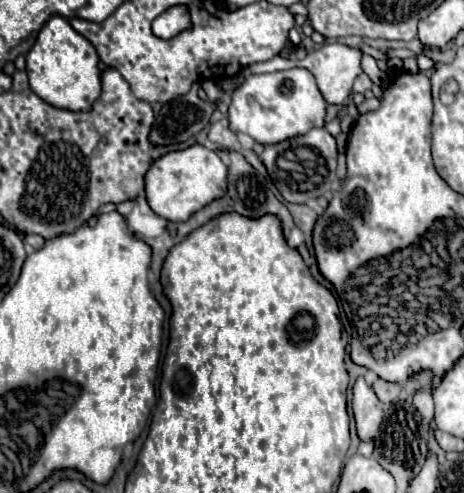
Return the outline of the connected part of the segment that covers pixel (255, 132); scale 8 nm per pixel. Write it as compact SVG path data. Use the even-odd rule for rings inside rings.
M291 68L283 72L251 74L247 76L229 98L229 128L233 132L249 134L259 144L277 144L309 132L313 126L323 126L325 100L313 80L313 74L305 68Z

